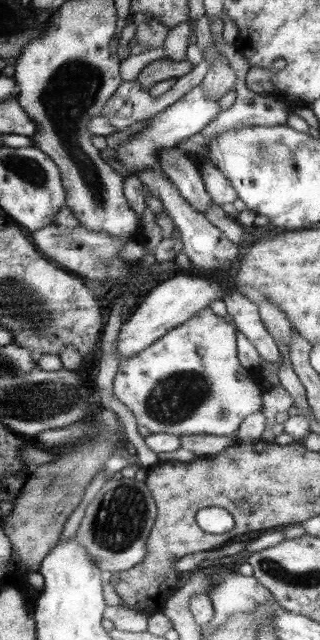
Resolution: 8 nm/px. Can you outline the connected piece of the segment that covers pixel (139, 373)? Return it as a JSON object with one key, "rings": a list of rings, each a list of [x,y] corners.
{"rings":[[[204,308],[187,322],[173,328],[163,338],[151,343],[141,352],[127,357],[118,364],[113,394],[133,414],[139,425],[146,426],[151,434],[233,434],[243,419],[262,410],[262,396],[258,385],[258,372],[241,364],[236,349],[235,328],[211,308]]]}

